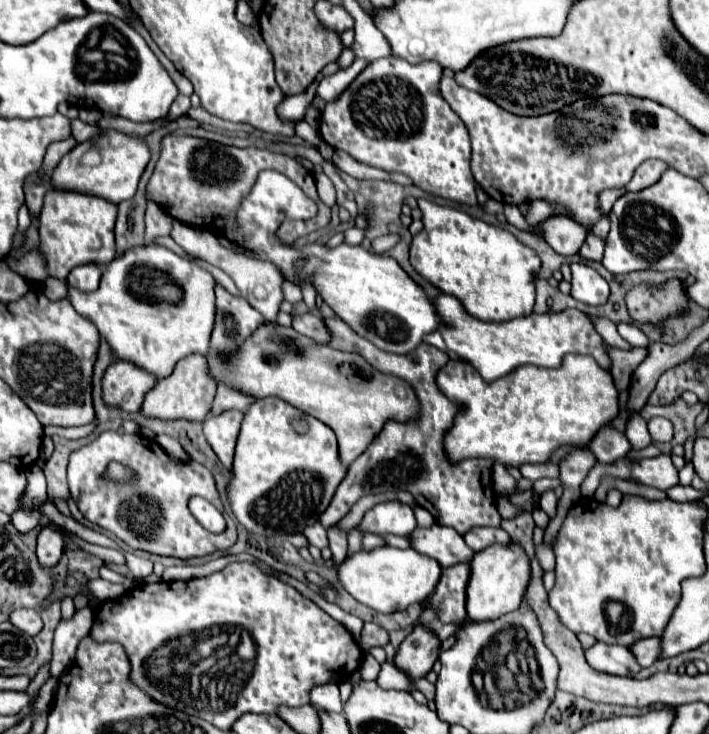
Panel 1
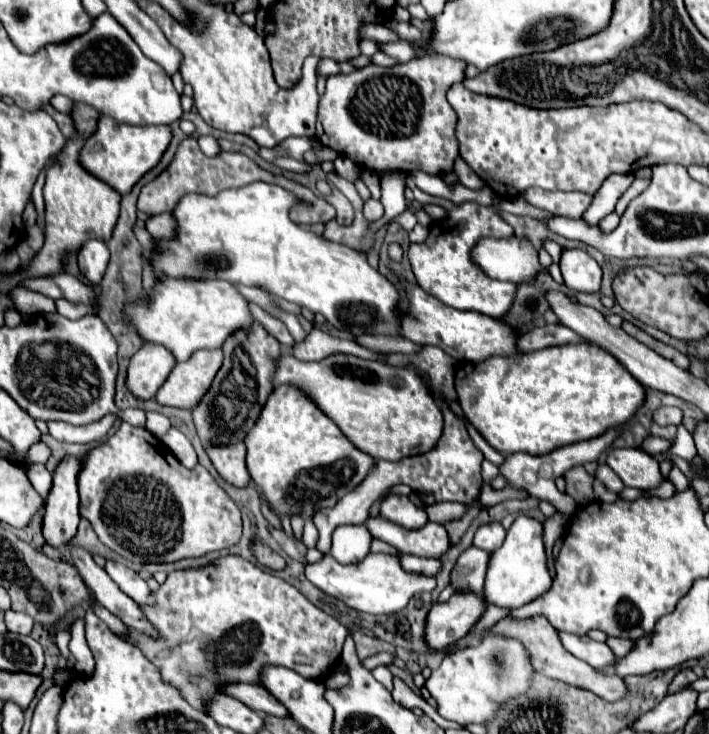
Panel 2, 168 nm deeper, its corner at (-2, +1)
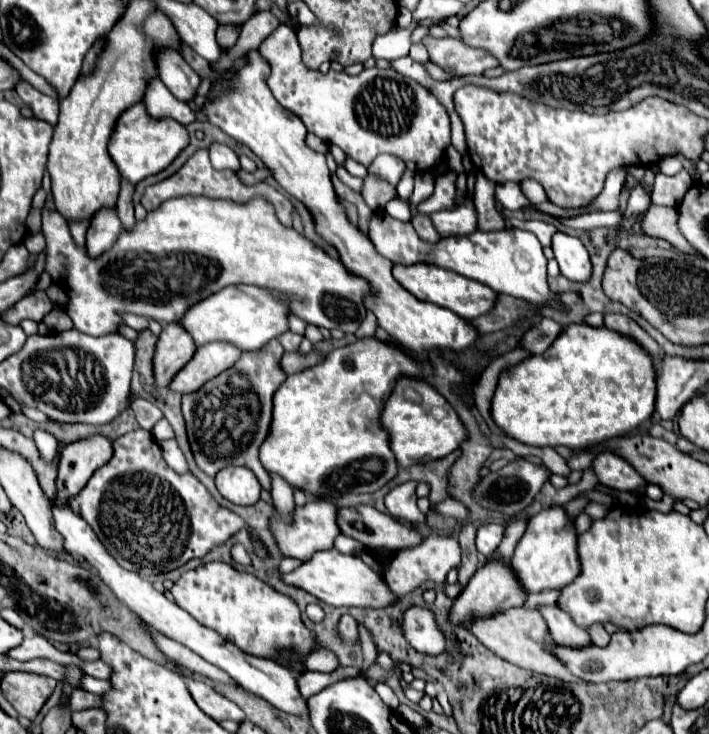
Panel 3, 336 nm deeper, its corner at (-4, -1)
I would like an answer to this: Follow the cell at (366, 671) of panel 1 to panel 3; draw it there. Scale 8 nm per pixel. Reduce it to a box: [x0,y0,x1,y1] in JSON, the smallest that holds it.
[374,684,400,710]

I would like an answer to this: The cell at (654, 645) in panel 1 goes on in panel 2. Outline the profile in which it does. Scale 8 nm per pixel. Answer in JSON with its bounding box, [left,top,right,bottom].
[606,638,634,658]

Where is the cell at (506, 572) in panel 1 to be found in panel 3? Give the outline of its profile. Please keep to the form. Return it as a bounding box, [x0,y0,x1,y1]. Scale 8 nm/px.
[510,506,580,592]

